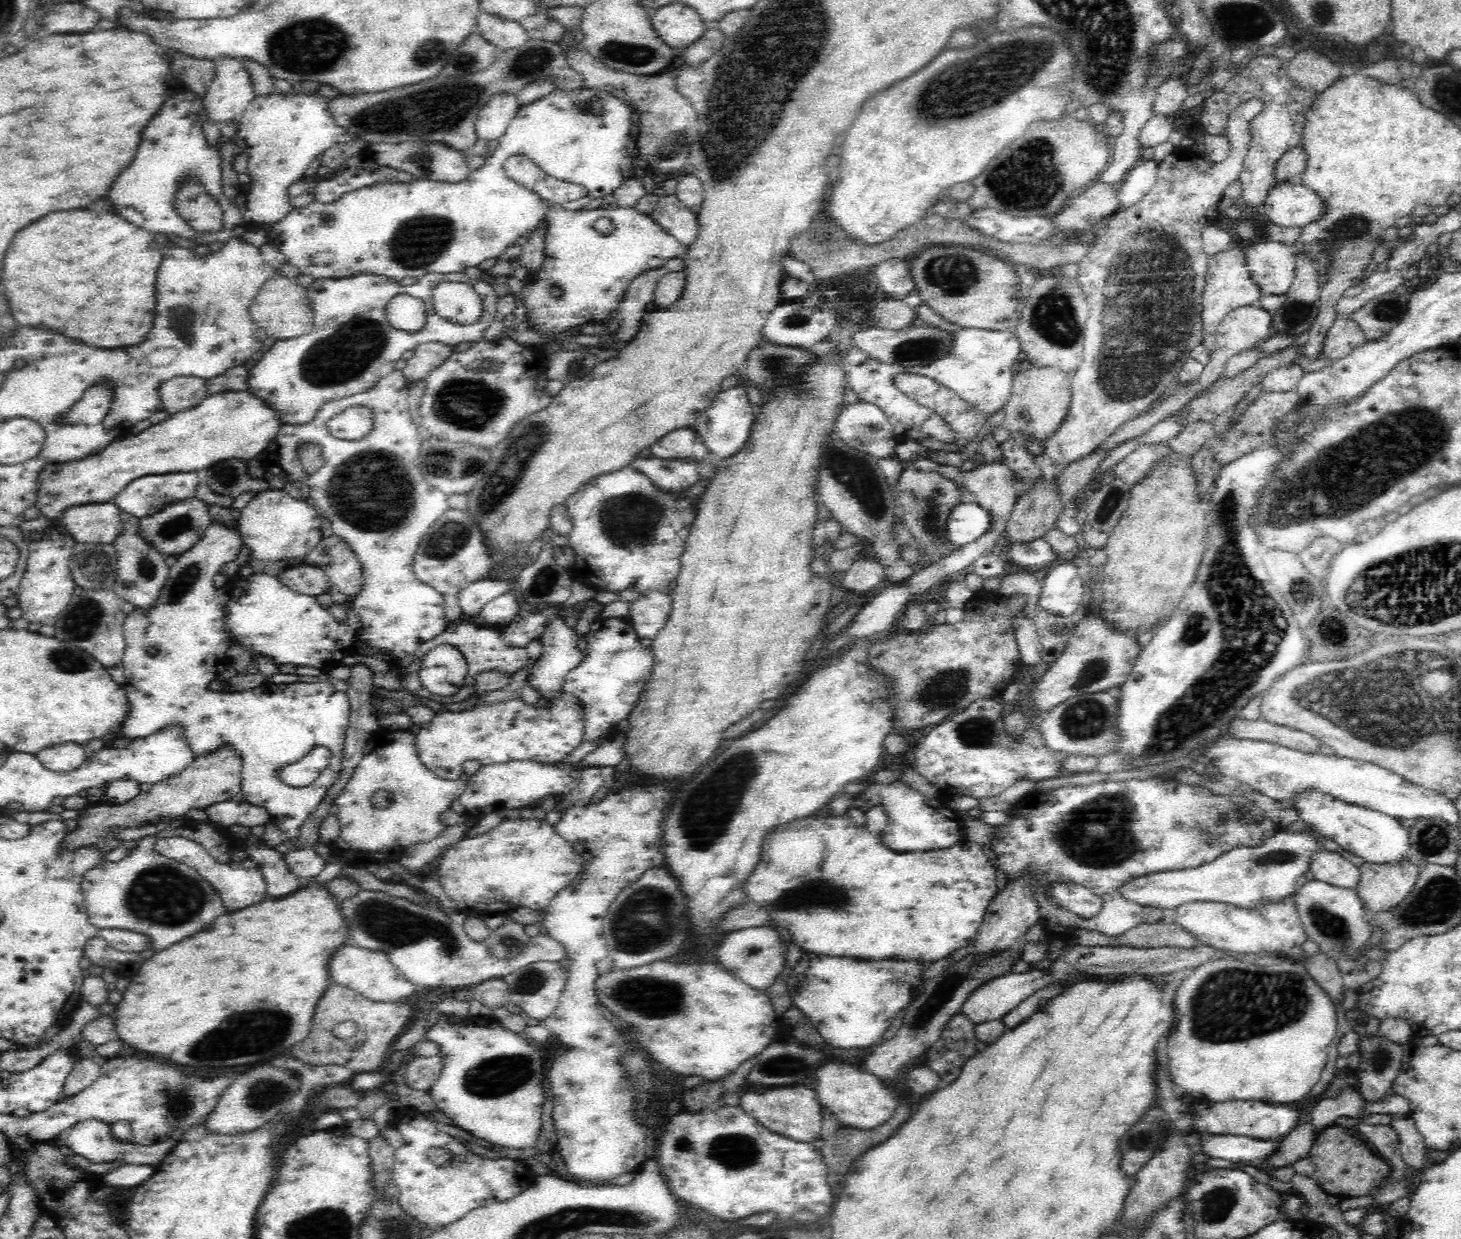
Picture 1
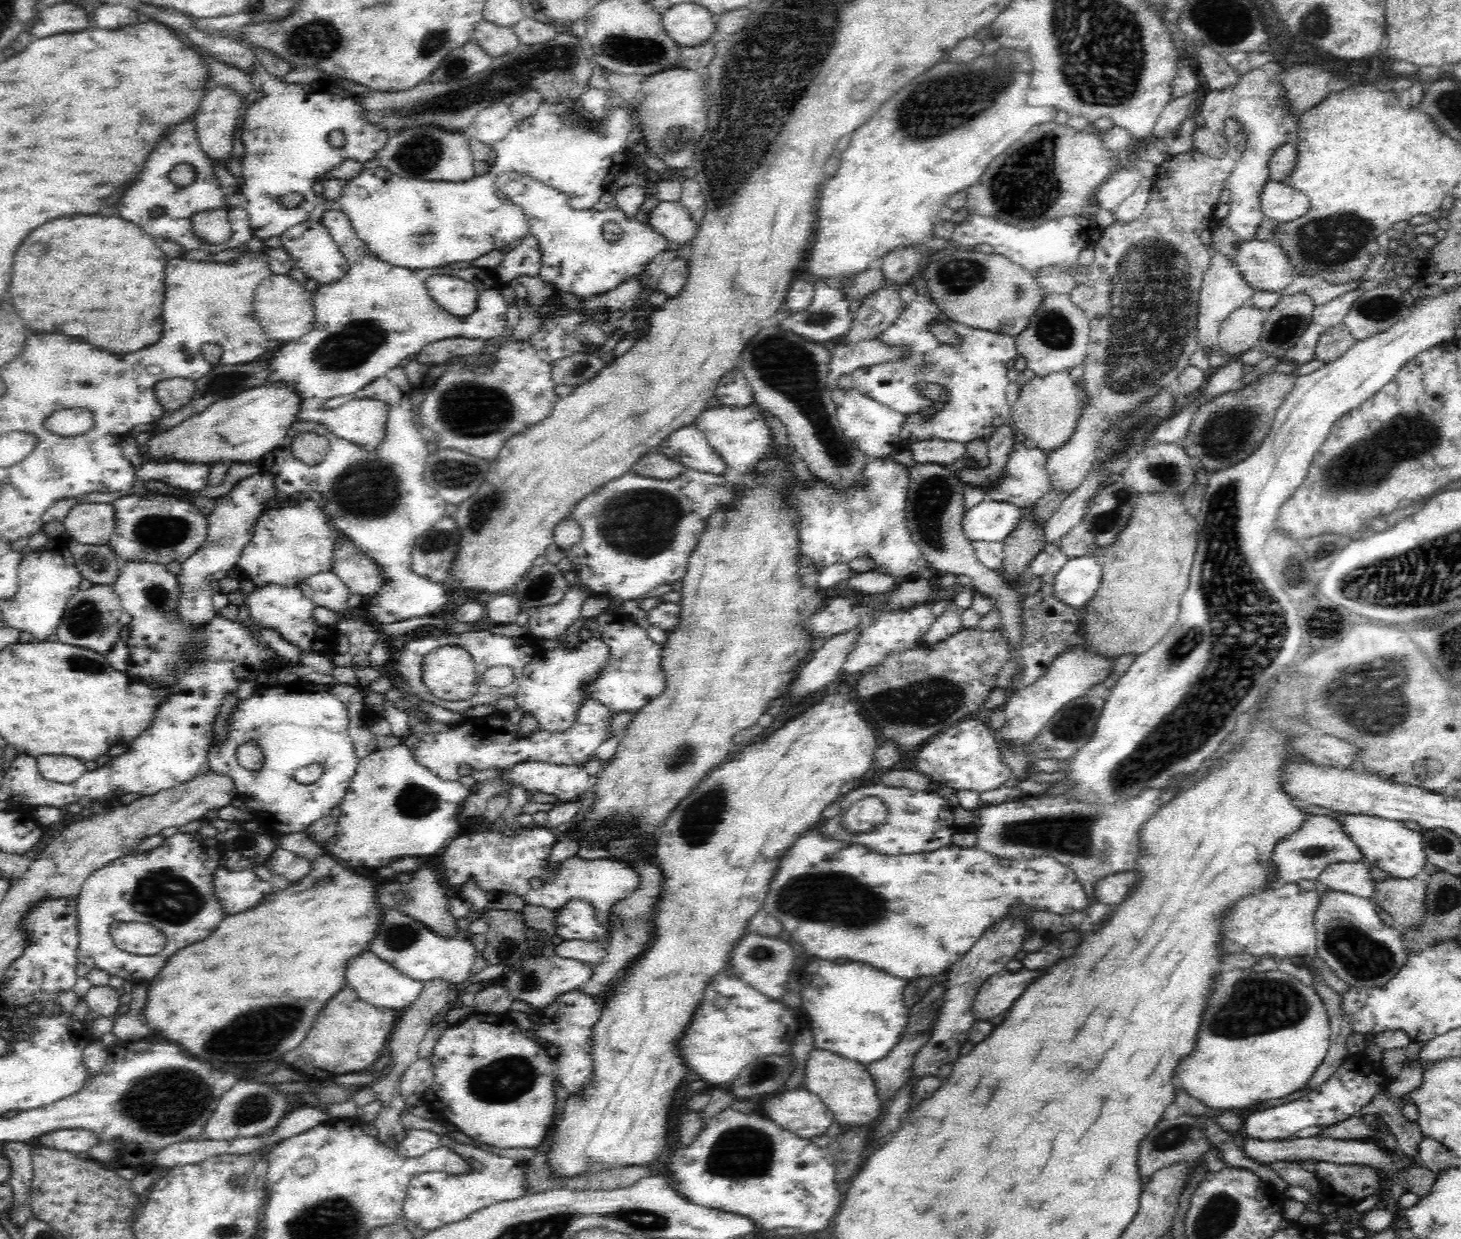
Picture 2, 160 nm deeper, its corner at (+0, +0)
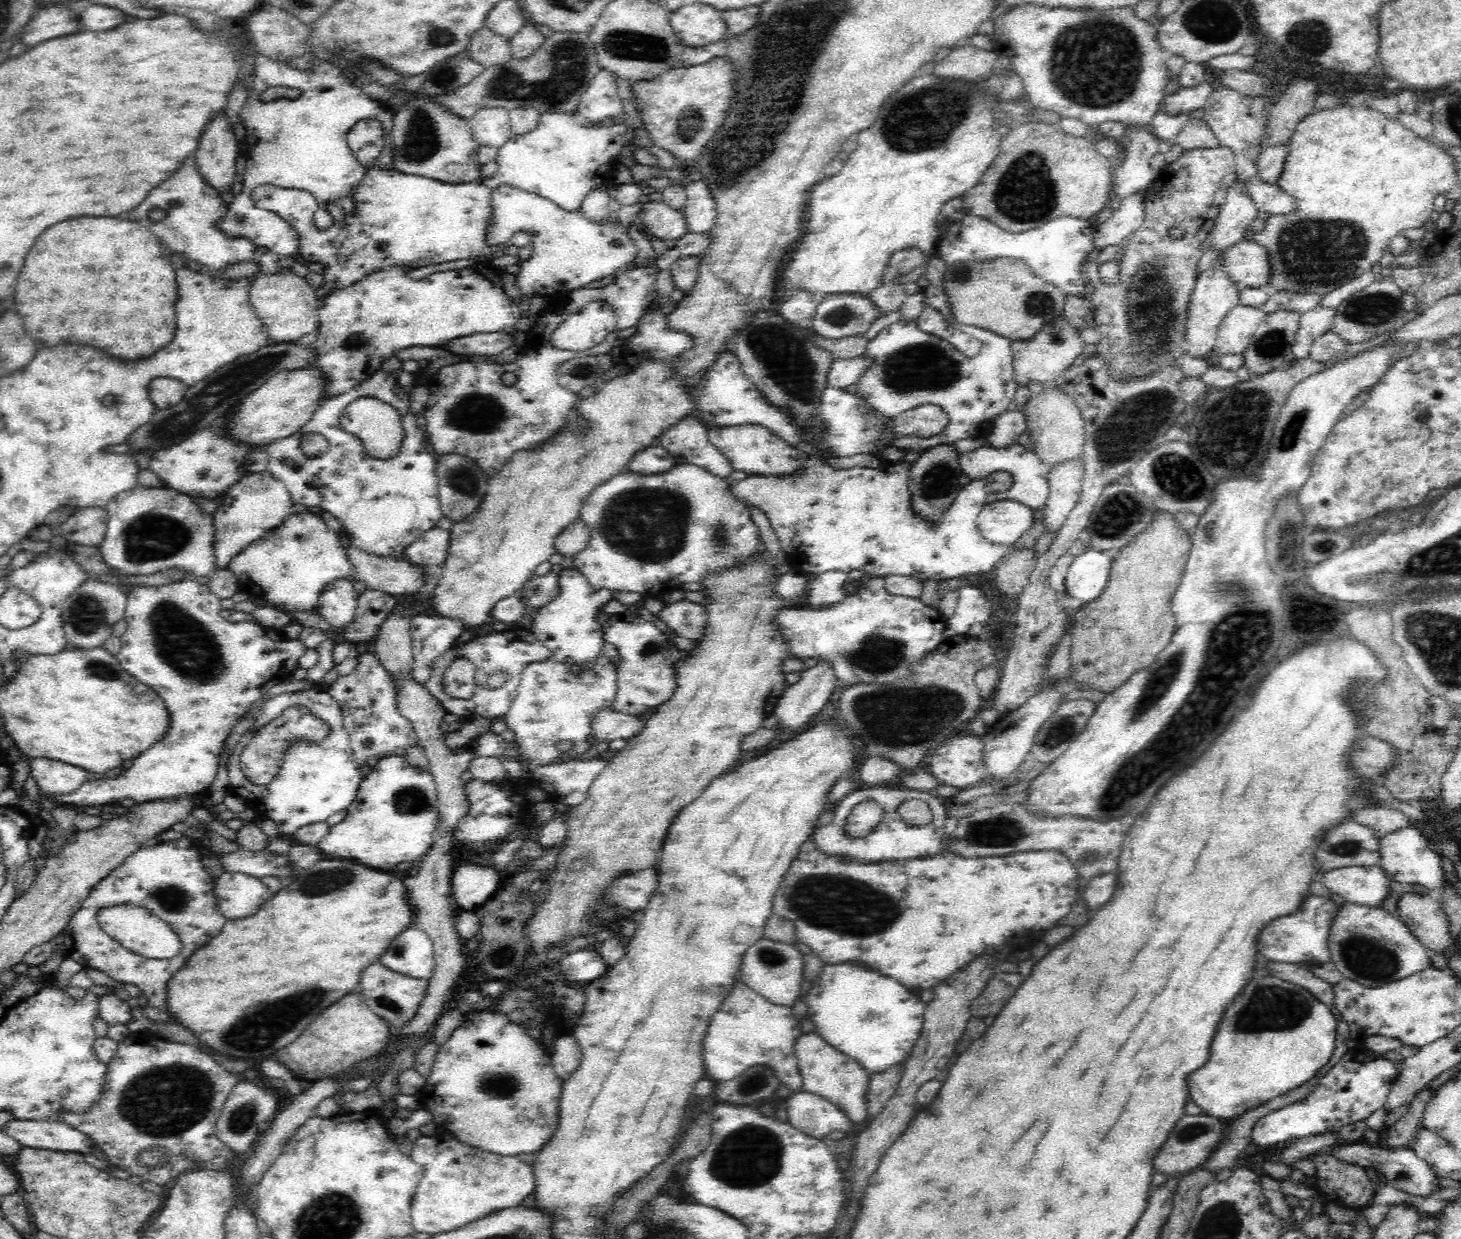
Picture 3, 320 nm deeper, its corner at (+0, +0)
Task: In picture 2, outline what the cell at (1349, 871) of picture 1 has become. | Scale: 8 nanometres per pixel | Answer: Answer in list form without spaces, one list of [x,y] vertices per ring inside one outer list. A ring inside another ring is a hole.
[[[1333,862],[1323,868],[1319,882],[1332,890],[1346,891],[1368,898],[1373,894],[1372,875],[1368,865],[1356,862]]]

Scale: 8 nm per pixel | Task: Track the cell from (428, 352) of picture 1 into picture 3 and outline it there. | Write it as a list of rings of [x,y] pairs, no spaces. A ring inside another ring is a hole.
[[[477,332],[453,338],[438,346],[458,356],[494,356],[513,346],[513,334],[508,332]]]

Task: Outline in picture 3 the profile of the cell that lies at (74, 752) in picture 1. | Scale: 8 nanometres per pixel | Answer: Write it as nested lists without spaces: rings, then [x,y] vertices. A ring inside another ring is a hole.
[[[51,758],[31,759],[30,776],[43,793],[65,793],[76,790],[88,778],[88,771],[80,766]]]

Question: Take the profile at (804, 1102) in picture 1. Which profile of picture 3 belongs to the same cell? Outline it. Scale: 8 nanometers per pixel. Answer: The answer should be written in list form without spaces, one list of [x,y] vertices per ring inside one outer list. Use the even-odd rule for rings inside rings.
[[[798,1092],[786,1100],[788,1124],[810,1136],[828,1136],[834,1130],[848,1130],[853,1123],[838,1106],[826,1099]]]

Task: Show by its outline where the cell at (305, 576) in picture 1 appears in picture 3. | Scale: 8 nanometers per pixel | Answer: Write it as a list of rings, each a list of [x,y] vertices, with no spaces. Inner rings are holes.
[[[336,579],[327,584],[318,598],[318,613],[333,628],[341,629],[354,618],[359,594],[354,590],[353,583],[346,579]]]

